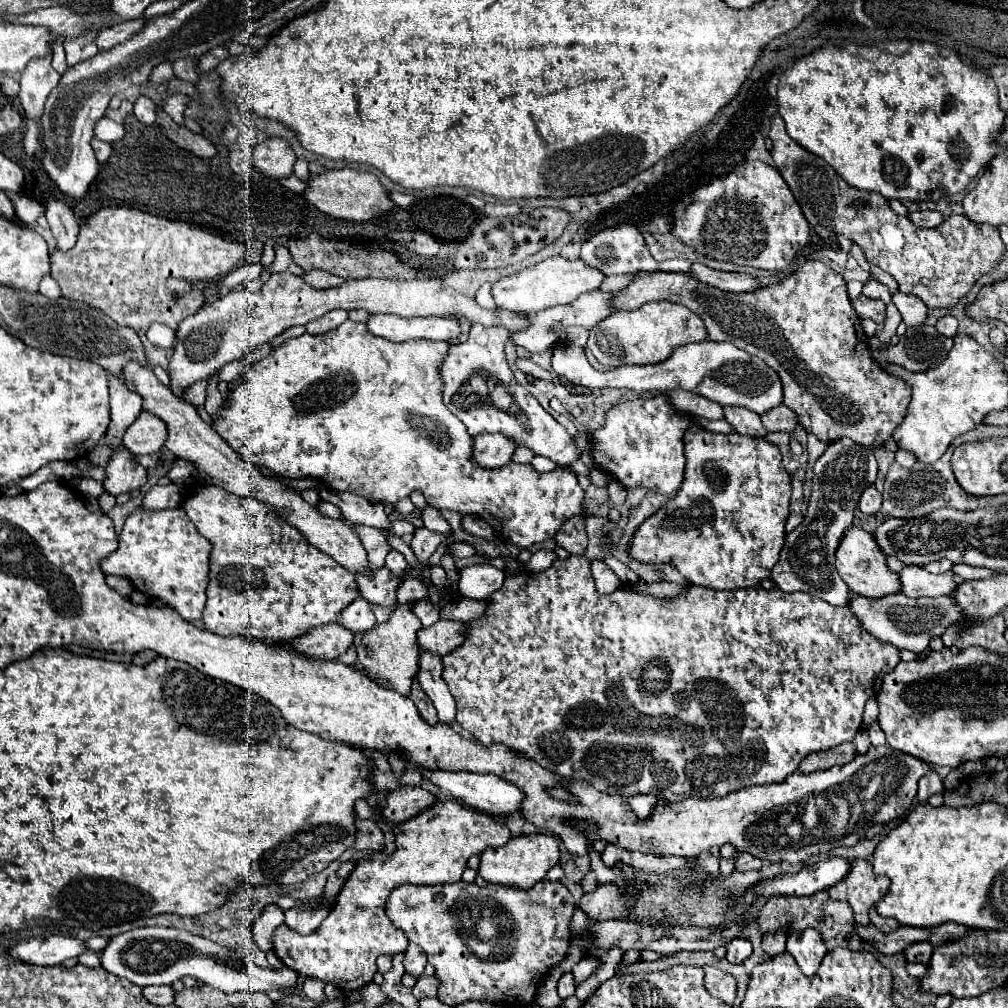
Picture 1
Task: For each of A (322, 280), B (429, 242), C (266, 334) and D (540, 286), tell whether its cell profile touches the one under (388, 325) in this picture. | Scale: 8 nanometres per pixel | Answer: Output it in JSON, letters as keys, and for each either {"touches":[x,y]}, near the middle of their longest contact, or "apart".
{"A":"apart","B":"apart","C":{"touches":[414,316]},"D":"apart"}

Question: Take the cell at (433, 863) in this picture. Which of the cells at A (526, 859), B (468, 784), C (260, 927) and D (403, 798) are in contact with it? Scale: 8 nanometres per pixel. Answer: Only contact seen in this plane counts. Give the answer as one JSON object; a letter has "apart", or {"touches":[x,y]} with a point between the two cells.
{"A":{"touches":[496,846]},"B":{"touches":[469,806]},"C":{"touches":[273,933]},"D":{"touches":[421,811]}}

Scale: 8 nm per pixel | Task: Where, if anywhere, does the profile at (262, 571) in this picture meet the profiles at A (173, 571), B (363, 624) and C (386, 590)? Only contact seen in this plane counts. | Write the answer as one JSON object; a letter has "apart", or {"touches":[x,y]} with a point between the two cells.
{"A":{"touches":[209,555]},"B":{"touches":[345,607]},"C":{"touches":[356,585]}}

